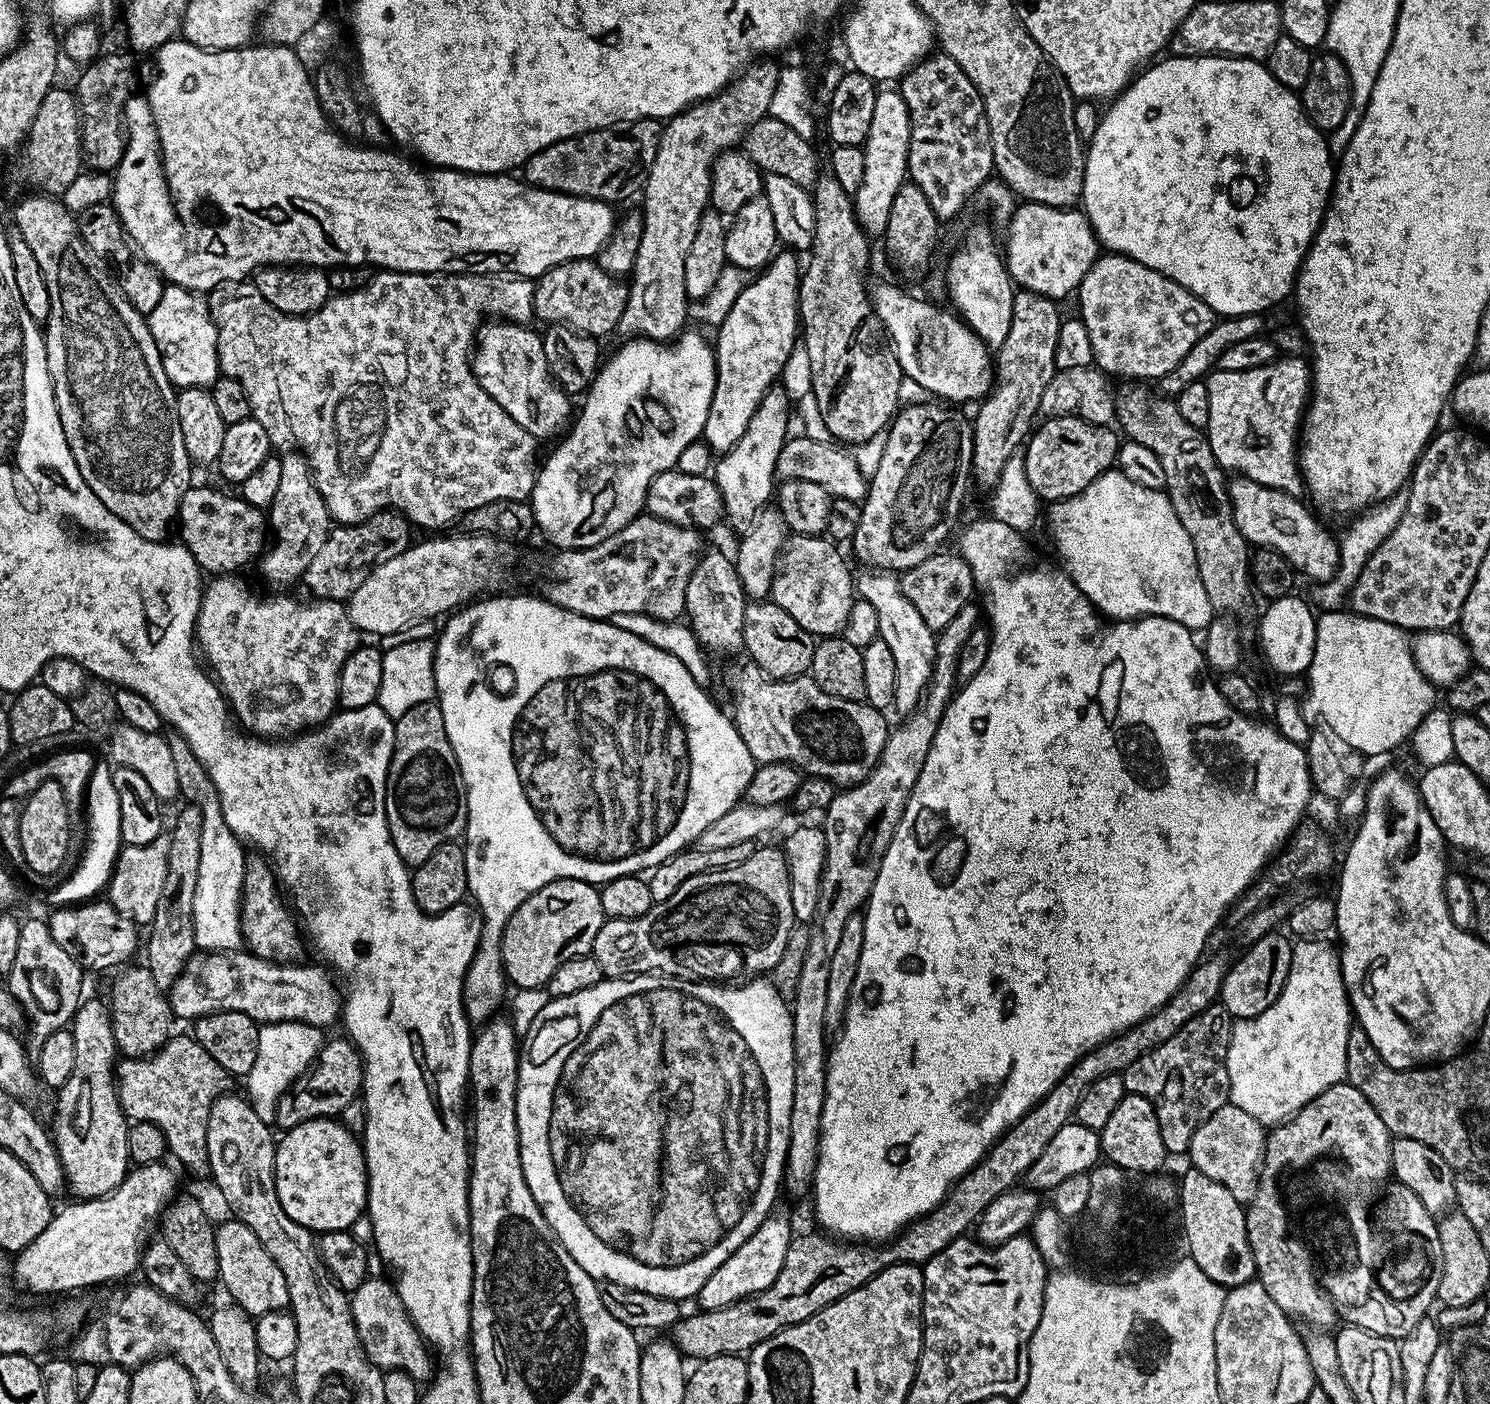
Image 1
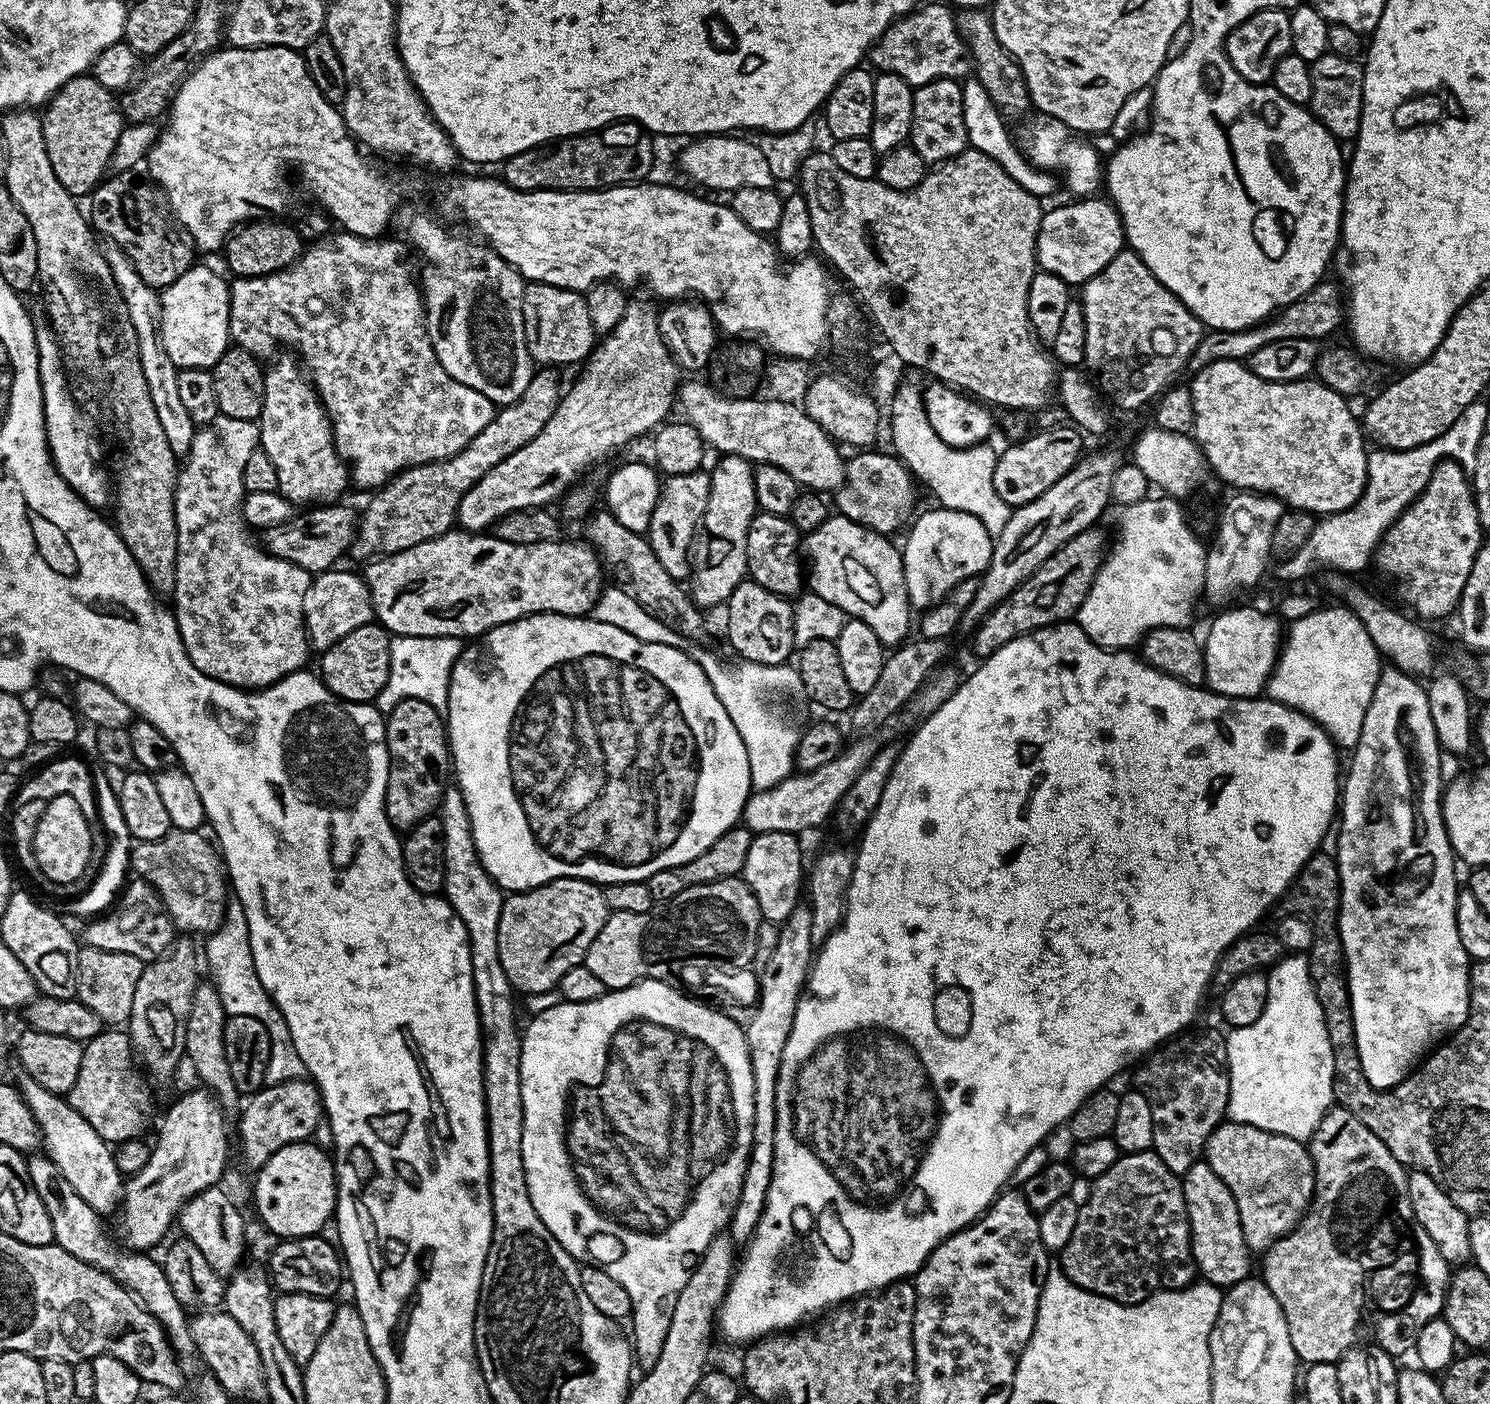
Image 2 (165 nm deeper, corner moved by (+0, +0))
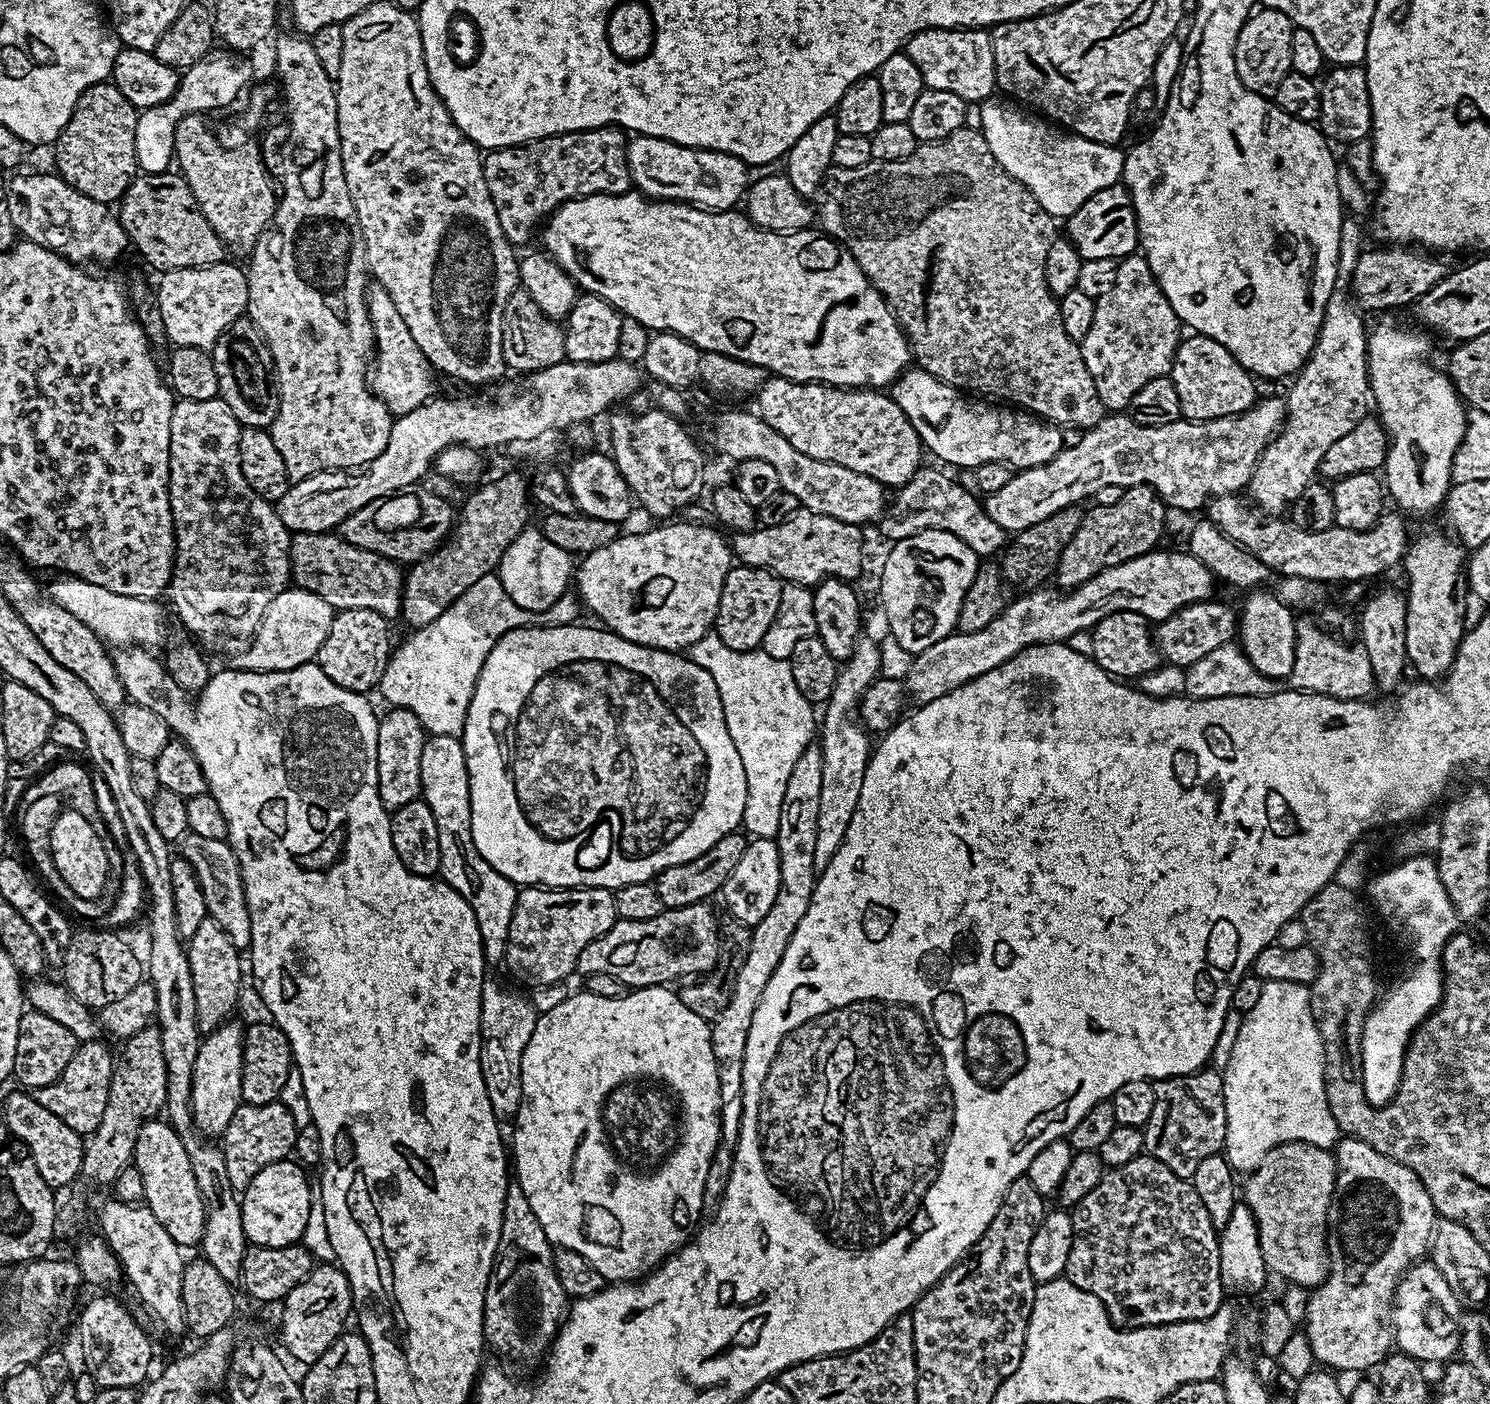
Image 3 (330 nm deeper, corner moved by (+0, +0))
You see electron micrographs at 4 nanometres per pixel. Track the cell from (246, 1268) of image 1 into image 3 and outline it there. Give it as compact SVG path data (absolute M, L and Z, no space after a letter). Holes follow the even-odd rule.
M160 1118L144 1121L136 1135L134 1166L142 1176L143 1203L154 1214L154 1218L162 1222L166 1234L170 1234L170 1238L181 1246L199 1245L204 1237L204 1203L198 1182L194 1182L194 1170L190 1166L186 1146L182 1146L182 1138L171 1124Z

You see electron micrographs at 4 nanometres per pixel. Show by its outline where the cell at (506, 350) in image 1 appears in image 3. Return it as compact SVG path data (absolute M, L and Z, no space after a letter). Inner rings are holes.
M388 2L384 8L384 24L356 23L360 22L343 25L342 66L334 77L334 83L338 102L338 138L342 170L346 174L346 186L350 190L350 198L358 214L371 279L381 284L386 294L390 294L394 306L398 306L398 314L402 314L402 322L406 322L410 334L414 334L414 342L418 342L422 354L437 373L445 372L446 375L453 376L456 380L465 380L468 384L488 384L506 372L504 311L507 310L516 288L518 292L520 265L518 255L516 256L517 249L506 238L506 234L502 234L502 226L498 226L498 214L494 210L494 202L490 202L490 190L486 190L481 149L465 138L462 130L458 130L454 118L450 118L446 106L436 96L422 54L422 38L417 17L399 8L395 2Z

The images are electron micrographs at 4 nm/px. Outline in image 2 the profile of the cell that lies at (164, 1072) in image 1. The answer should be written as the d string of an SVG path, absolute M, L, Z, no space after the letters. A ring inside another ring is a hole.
M112 1026L84 1044L82 1066L78 1069L78 1079L66 1094L66 1099L94 1130L109 1145L115 1146L123 1140L134 1140L145 1135L152 1120L152 1092L144 1085L134 1063L132 1041L127 1031Z

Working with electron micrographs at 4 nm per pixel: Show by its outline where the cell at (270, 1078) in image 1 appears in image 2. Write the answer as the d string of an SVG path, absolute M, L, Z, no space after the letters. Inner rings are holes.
M239 903L227 905L223 924L207 937L208 945L202 948L202 956L206 968L212 971L211 983L216 985L220 1001L228 1016L246 1014L250 1018L258 1018L272 1039L272 1057L270 1066L266 1066L265 1085L299 1080L305 1075L302 1058L298 1058L298 1050L294 1050L290 1030L286 1026L286 1018L278 1010L278 1006L270 997L268 991L258 982L258 974L254 970L254 954L250 950L250 938L246 918Z

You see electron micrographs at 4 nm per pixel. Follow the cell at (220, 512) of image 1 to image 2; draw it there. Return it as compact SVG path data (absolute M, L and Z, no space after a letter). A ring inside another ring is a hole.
M332 502L327 506L312 506L307 509L305 516L297 515L280 525L263 529L262 547L272 556L282 558L302 570L319 574L329 571L332 564L343 552L347 553L356 538L358 527L357 509L347 508L344 502Z

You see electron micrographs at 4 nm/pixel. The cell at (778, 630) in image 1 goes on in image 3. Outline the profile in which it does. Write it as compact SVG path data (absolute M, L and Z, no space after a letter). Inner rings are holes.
M748 564L733 566L726 574L726 582L722 586L722 598L718 602L718 614L714 625L714 630L721 642L730 646L730 650L757 651L763 645L766 630L770 630L770 622L774 622L774 618L778 614L778 602L782 602L783 589L784 584L780 577L774 575L769 568L752 568Z

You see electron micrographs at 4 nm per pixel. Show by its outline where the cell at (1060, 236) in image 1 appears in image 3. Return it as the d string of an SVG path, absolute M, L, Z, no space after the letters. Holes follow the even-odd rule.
M1123 183L1110 186L1106 190L1098 190L1074 214L1067 217L1068 232L1066 239L1075 246L1080 259L1085 262L1091 260L1112 260L1119 262L1125 256L1131 256L1138 248L1138 233L1136 230L1136 211L1132 205L1132 195Z

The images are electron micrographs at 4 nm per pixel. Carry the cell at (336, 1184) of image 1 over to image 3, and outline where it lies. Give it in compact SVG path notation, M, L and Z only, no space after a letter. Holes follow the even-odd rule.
M282 1159L260 1169L249 1182L240 1200L242 1230L249 1245L277 1248L295 1244L303 1237L314 1199L313 1185L308 1185L308 1176L303 1171L307 1172L295 1159Z

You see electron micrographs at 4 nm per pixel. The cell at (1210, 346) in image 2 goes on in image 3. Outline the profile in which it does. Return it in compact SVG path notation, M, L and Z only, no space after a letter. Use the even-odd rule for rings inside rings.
M1376 246L1361 251L1352 275L1352 298L1365 313L1388 312L1391 308L1415 305L1426 290L1433 288L1446 274L1439 255L1419 246Z

